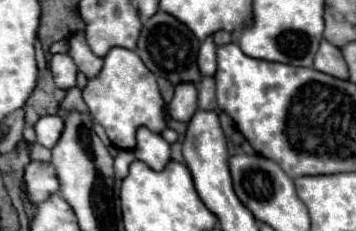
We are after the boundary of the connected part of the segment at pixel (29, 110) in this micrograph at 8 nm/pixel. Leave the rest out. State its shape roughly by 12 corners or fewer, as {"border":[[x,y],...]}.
{"border":[[45,72],[25,104],[25,118],[35,124],[55,114],[67,90]]}

